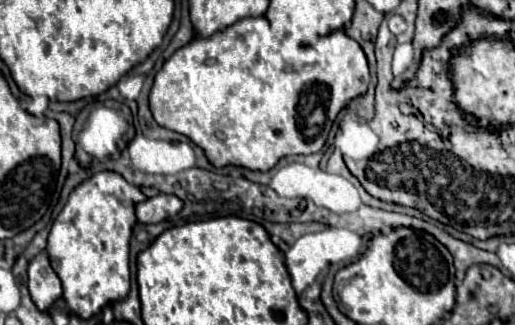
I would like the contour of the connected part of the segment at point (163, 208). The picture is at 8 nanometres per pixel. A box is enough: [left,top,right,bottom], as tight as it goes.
[135,193,183,225]

